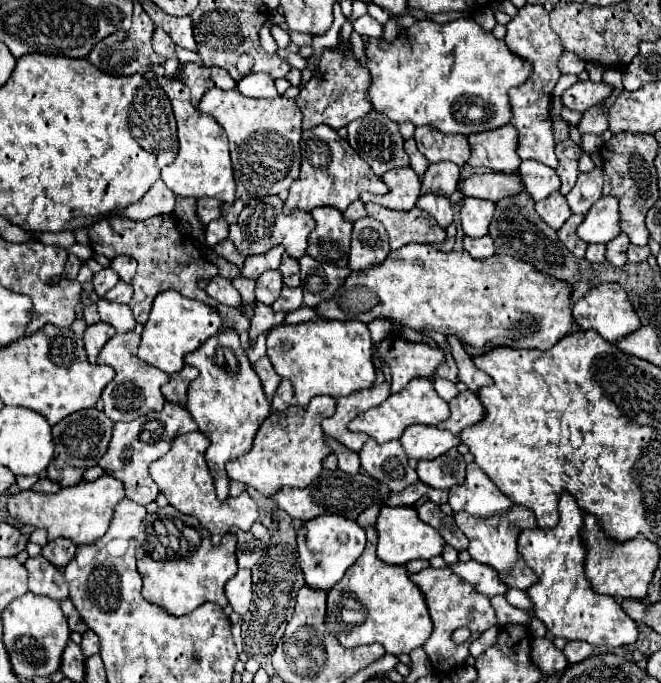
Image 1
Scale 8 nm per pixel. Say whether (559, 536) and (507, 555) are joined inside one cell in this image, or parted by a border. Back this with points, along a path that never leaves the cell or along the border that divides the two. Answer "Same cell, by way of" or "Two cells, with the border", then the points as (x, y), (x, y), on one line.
Two cells, with the border (526, 592), (528, 587), (536, 583), (537, 577), (532, 568), (528, 567), (528, 564), (518, 553), (518, 537), (524, 529), (537, 529), (537, 527)

